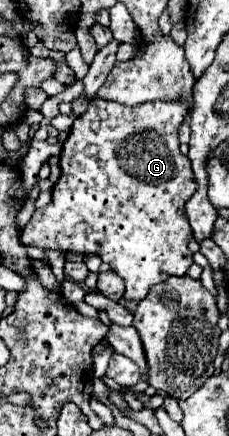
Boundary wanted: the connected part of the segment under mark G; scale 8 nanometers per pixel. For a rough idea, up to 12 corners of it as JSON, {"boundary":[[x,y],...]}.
{"boundary":[[95,99],[21,241],[185,275],[185,103]]}

